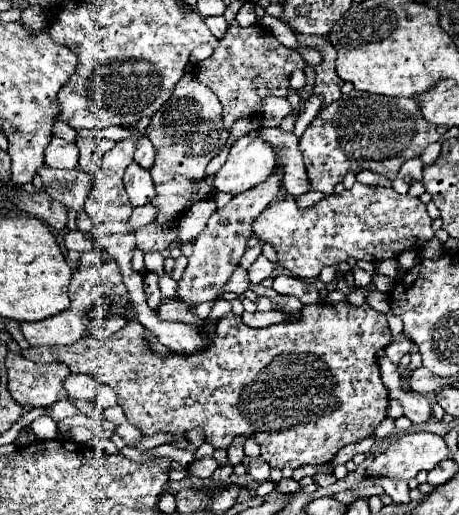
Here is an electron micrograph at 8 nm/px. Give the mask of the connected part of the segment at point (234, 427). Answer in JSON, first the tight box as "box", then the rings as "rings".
{"box":[21,301,391,469],"rings":[[[347,301],[307,305],[301,309],[299,319],[259,329],[245,325],[239,315],[229,313],[217,321],[211,345],[193,355],[171,353],[163,357],[151,347],[143,331],[145,327],[129,321],[105,341],[81,339],[73,345],[25,347],[21,349],[21,355],[35,363],[59,361],[71,367],[71,373],[93,375],[99,383],[111,385],[127,421],[147,437],[169,433],[173,437],[169,445],[189,449],[191,441],[187,439],[187,433],[191,429],[201,429],[205,433],[205,443],[215,449],[227,449],[237,435],[243,435],[261,447],[263,461],[273,469],[327,463],[341,447],[371,437],[375,427],[387,417],[389,395],[379,377],[377,355],[391,343],[391,329],[385,315],[371,309],[367,303],[361,307]]]}

